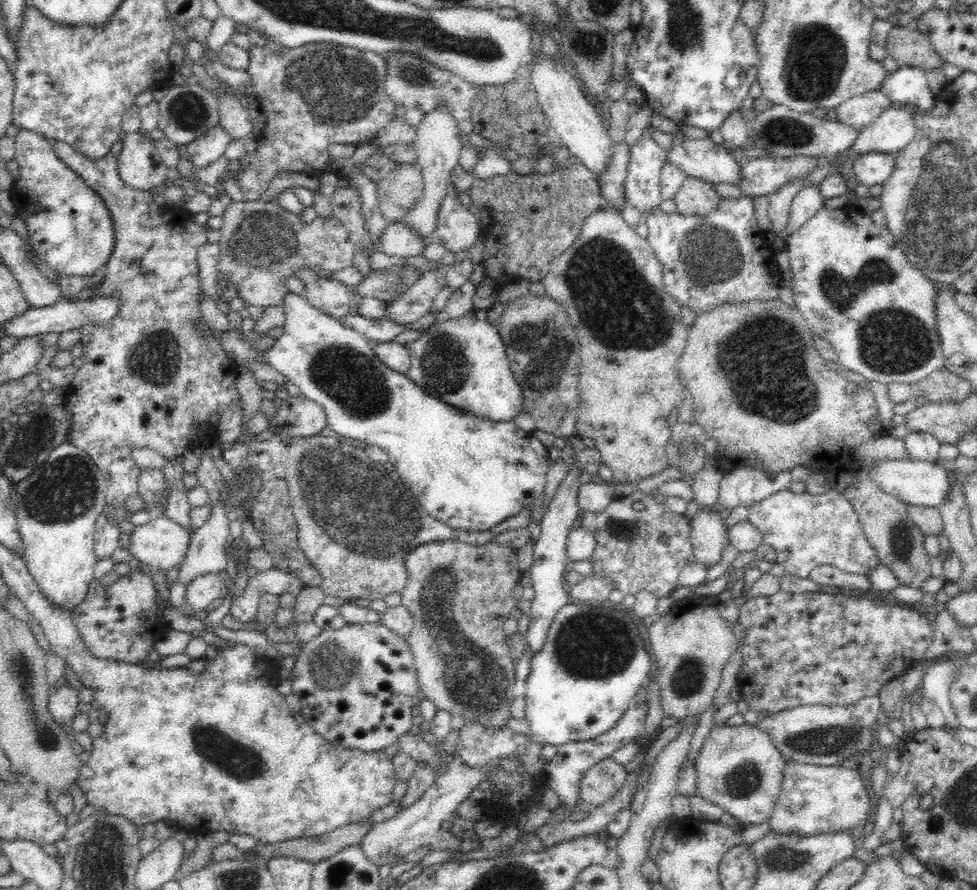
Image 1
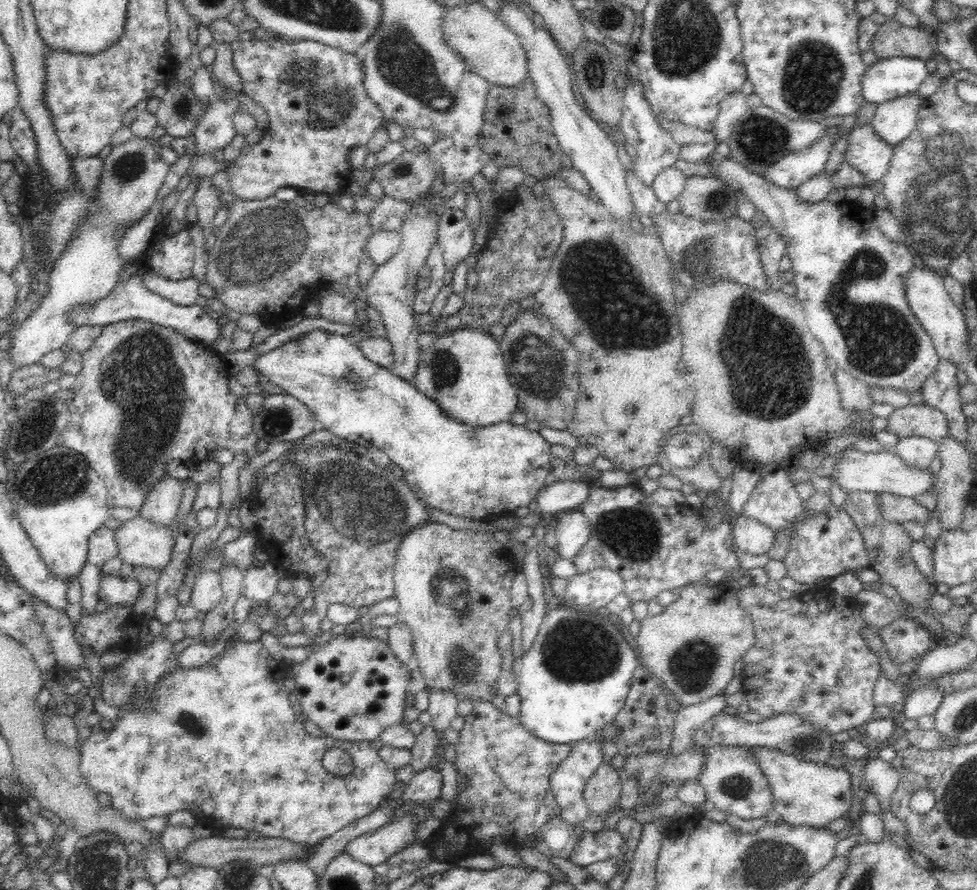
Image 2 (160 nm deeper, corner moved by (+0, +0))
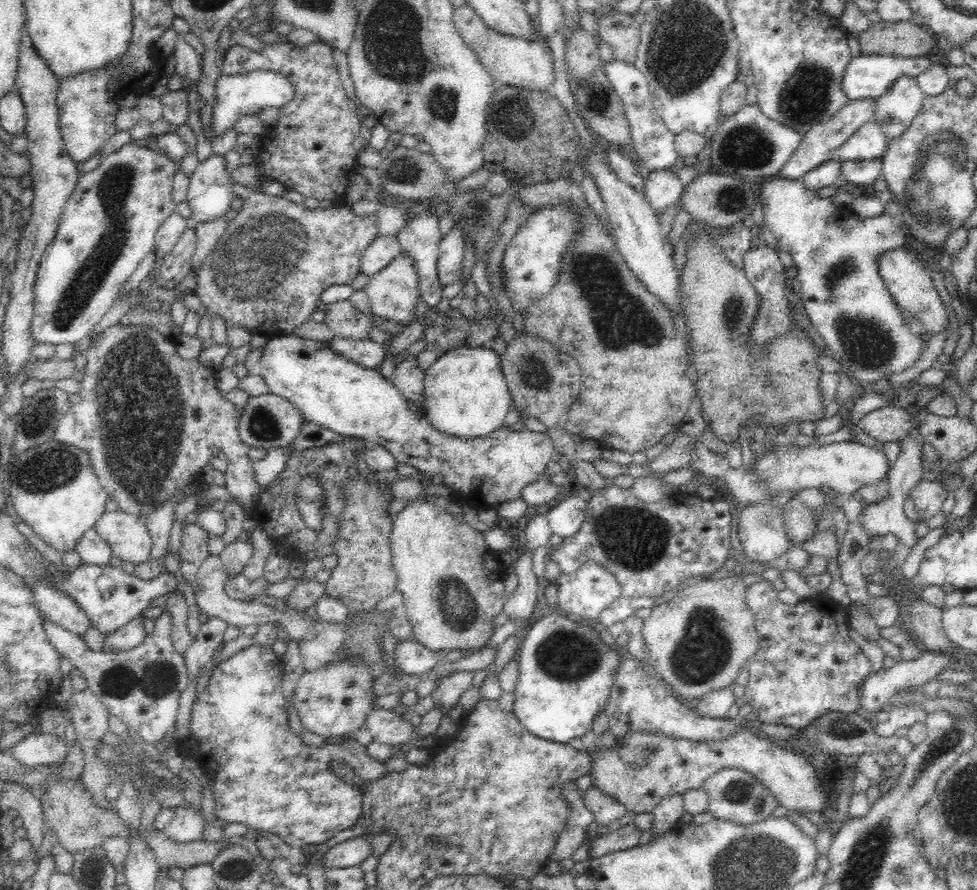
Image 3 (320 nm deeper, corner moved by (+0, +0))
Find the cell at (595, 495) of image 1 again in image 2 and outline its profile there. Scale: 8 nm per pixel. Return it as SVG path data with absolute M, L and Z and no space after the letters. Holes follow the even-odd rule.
M564 479L546 482L537 492L534 501L538 512L552 516L556 512L579 509L580 504L588 498L590 482L583 479Z

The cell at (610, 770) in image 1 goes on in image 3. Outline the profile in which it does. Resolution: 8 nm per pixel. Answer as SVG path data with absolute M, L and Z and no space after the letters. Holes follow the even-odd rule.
M591 787L586 792L583 802L592 811L598 825L608 826L611 822L630 814L623 804L610 796L605 796L598 788Z

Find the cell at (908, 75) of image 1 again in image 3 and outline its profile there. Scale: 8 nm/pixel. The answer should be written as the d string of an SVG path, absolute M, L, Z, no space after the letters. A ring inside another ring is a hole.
M858 55L852 57L842 74L842 94L849 99L860 100L862 98L878 98L886 92L886 88L890 88L892 82L900 76L900 74L909 74L910 76L918 76L921 72L927 70L932 62L936 61L934 55L924 55L917 57L893 57L882 55Z

